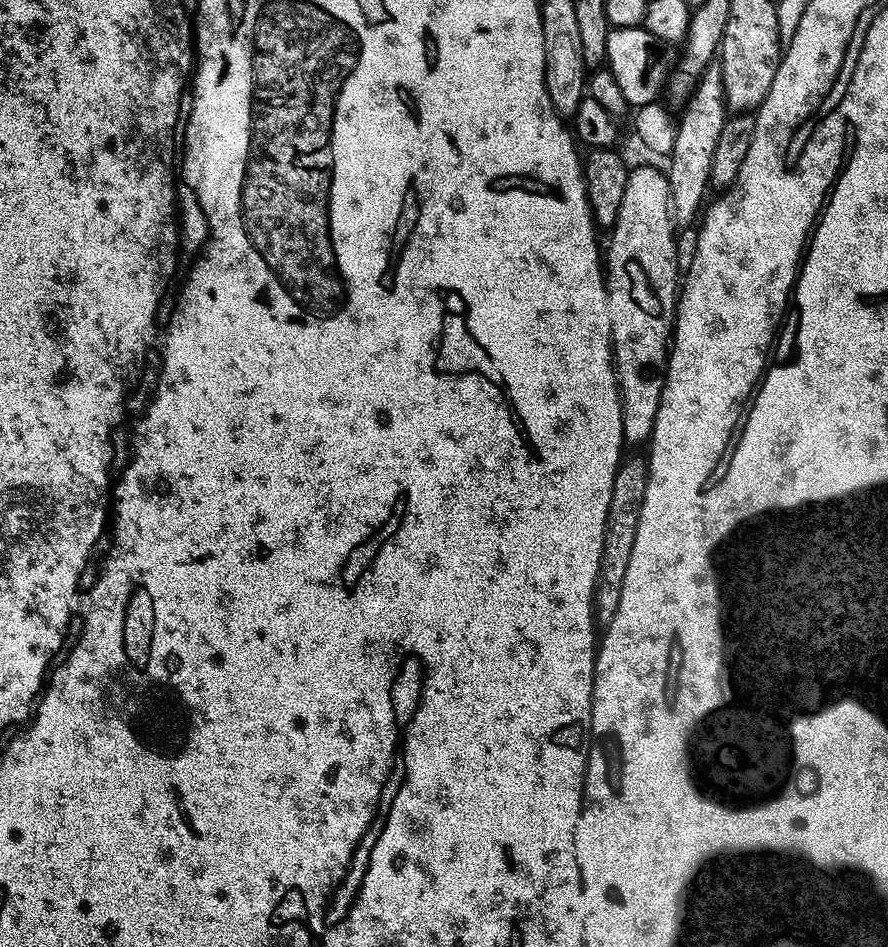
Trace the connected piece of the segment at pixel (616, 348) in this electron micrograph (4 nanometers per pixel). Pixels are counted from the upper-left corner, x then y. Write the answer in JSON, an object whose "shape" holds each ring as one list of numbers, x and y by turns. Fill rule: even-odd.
{"shape":[[633,167,616,225,610,230,612,241,606,244,612,359,620,383,624,438,629,445,644,446,651,441,664,389,678,303,675,230,667,175,661,169]]}

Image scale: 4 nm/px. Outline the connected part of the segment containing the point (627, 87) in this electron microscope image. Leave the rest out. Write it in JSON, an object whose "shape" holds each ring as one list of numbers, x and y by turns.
{"shape":[[643,26,638,28,613,28,606,42,608,58,606,68,612,72,618,87,625,95,630,106,654,104,661,99,670,73,674,68,673,49,664,44,654,34,650,34]]}

